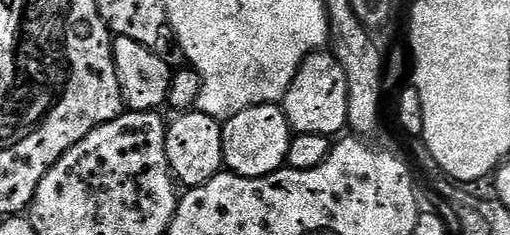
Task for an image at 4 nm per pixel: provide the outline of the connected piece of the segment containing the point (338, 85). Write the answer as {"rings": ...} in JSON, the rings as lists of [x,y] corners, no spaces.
{"rings":[[[327,50],[306,56],[289,86],[287,95],[281,101],[281,107],[287,113],[287,120],[296,133],[338,137],[348,127],[349,114],[349,86],[341,62]]]}

